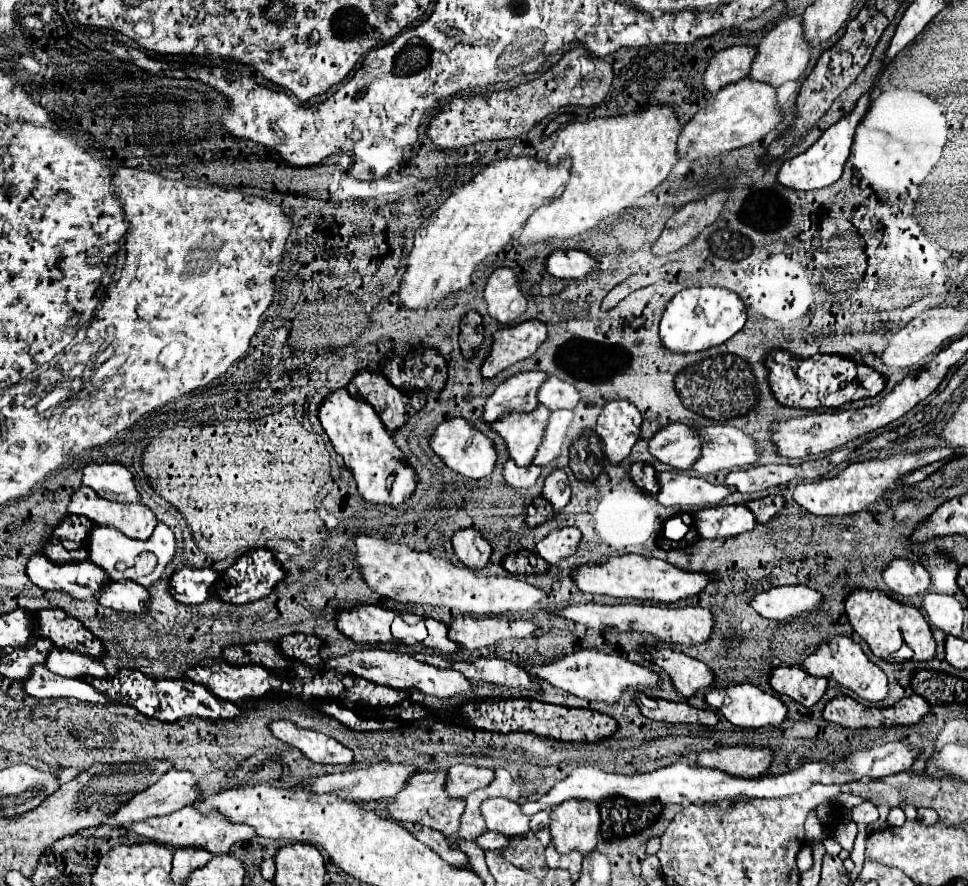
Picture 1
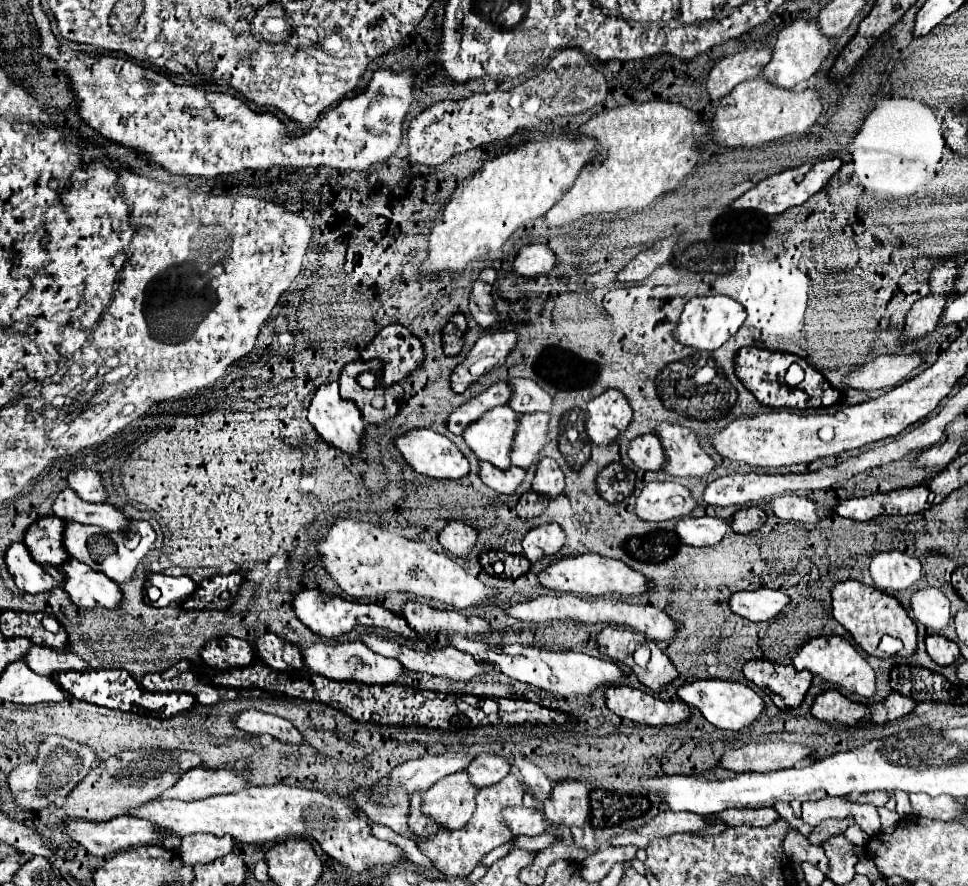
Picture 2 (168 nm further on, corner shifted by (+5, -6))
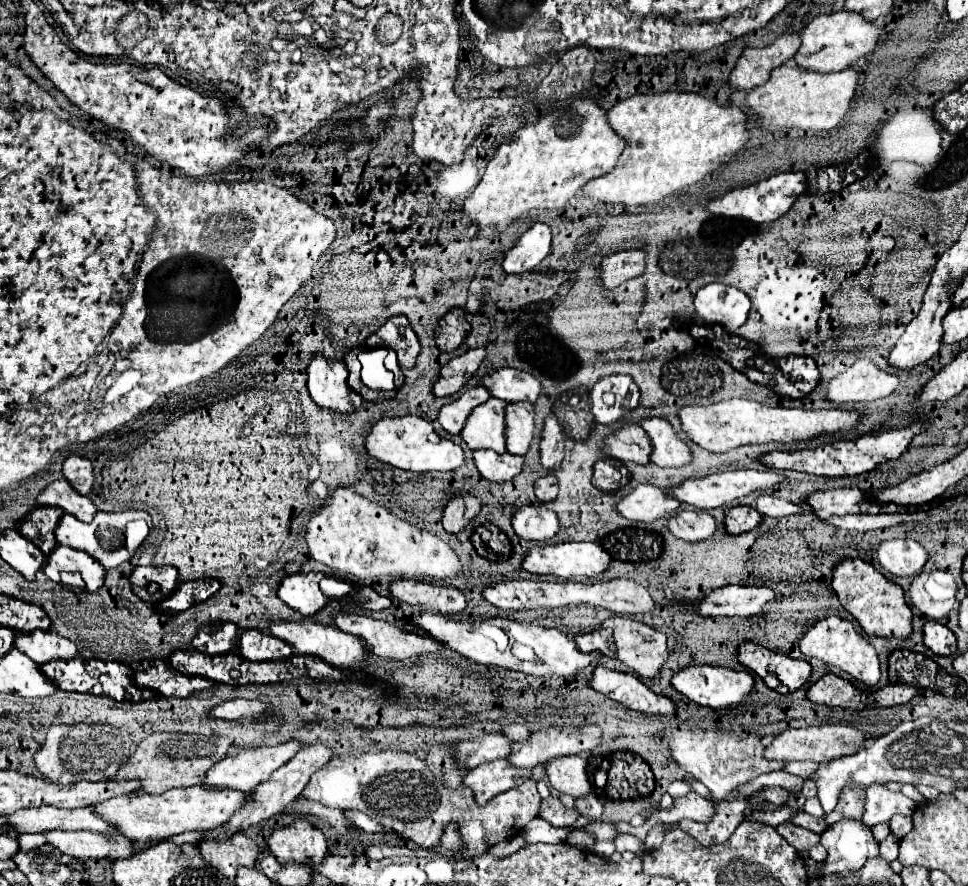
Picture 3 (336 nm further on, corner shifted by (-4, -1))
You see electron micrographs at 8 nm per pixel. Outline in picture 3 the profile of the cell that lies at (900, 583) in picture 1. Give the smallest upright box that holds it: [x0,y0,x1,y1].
[879,540,927,578]

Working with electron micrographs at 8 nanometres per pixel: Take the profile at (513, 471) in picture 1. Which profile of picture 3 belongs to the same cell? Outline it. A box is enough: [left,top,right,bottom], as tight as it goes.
[473,450,525,484]

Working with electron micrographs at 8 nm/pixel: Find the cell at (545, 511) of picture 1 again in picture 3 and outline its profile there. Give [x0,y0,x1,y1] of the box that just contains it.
[535,474,557,504]

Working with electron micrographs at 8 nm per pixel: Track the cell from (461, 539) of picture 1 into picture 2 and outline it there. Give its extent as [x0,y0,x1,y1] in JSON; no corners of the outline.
[438,521,476,557]

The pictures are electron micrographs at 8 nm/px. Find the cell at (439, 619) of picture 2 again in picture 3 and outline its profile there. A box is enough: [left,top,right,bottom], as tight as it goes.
[389,580,467,614]

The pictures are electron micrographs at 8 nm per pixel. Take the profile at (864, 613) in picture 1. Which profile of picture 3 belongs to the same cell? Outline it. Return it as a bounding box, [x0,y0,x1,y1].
[833,560,913,638]

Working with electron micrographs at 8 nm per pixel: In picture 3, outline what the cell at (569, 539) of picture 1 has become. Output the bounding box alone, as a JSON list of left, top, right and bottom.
[513,506,559,542]

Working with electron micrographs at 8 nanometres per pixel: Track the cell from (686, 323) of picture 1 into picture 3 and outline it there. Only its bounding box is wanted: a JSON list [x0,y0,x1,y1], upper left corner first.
[695,284,749,332]

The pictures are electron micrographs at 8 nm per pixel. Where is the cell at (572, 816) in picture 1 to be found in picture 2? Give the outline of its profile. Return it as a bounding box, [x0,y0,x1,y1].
[544,779,590,827]

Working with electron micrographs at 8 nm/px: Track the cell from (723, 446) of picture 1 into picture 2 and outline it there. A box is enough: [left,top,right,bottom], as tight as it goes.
[654,423,714,477]

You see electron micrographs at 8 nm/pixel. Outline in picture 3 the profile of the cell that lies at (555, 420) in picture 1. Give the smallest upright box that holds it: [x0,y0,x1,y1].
[505,402,535,456]

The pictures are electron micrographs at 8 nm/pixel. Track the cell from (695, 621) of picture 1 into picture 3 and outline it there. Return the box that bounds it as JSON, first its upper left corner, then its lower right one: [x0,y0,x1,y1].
[483,578,655,616]

